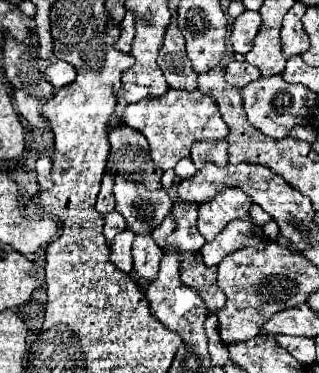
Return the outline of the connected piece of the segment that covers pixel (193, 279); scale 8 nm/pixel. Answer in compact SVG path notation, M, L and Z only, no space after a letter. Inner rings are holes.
M200 252L182 254L180 280L184 286L194 288L202 296L202 300L210 312L222 310L226 298L224 298L224 292L216 284L216 268L208 268L202 262Z

